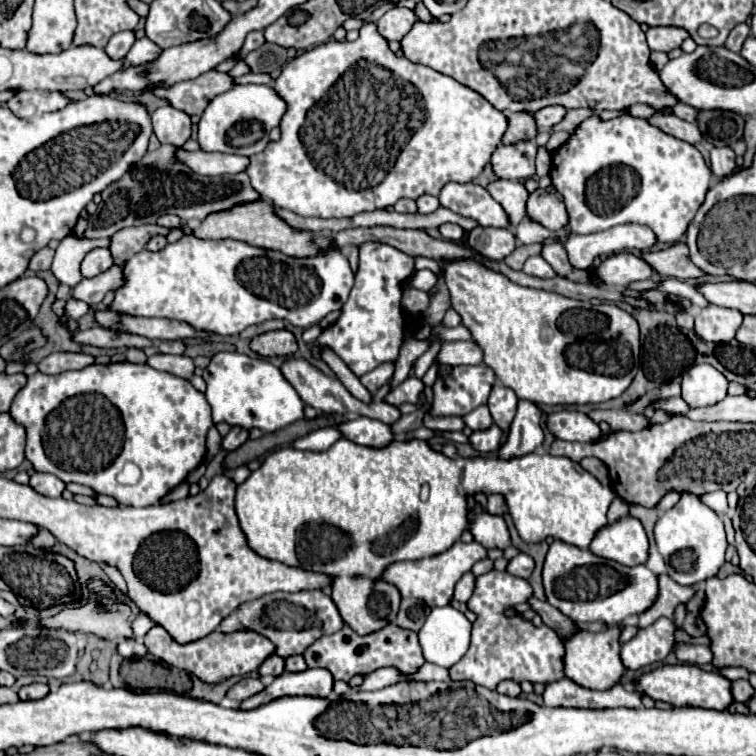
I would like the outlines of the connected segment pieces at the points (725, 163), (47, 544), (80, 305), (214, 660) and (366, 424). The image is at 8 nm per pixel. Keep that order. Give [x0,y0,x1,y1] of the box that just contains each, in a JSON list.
[[711,146,735,178],[31,528,57,550],[61,298,89,322],[145,624,277,684],[339,418,395,448]]

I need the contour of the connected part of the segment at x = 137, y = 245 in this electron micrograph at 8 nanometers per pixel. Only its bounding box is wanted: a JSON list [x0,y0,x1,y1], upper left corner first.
[109,224,169,266]

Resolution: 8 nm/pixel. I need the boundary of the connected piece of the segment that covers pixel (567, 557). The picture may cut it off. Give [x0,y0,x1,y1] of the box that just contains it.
[543,540,657,626]

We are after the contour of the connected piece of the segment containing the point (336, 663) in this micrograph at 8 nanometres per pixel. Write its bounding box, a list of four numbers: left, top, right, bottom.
[303,624,425,682]

